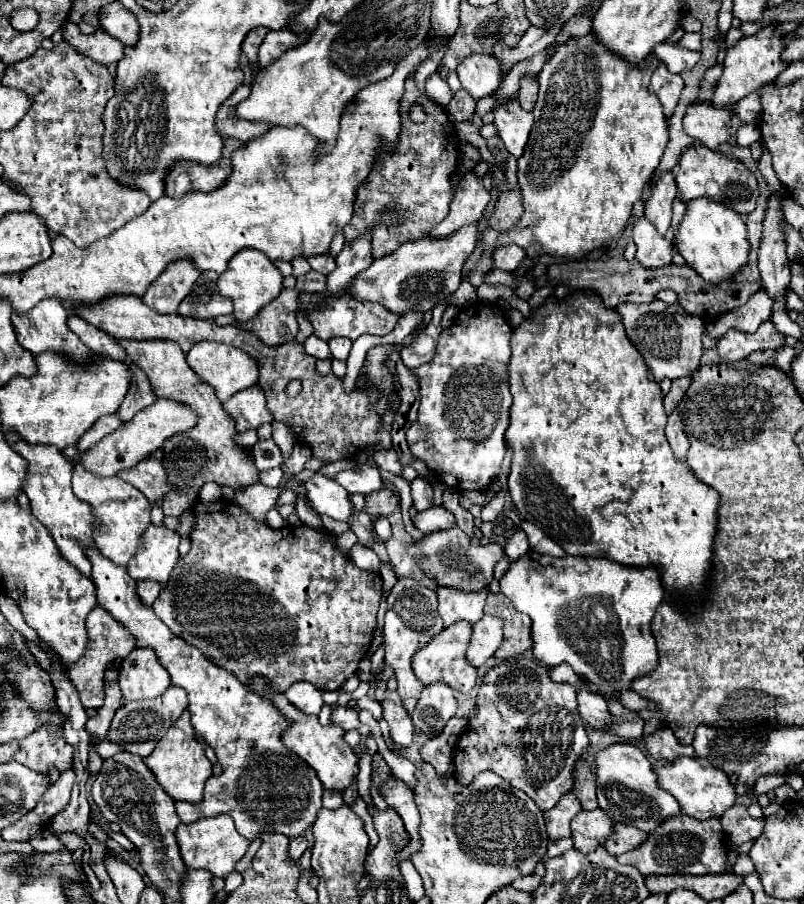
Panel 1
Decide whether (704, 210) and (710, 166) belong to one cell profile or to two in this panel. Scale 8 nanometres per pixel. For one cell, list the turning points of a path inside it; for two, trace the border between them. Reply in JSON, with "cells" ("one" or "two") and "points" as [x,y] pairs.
{"cells":"two","points":[[686,204],[707,196],[708,200],[723,204],[725,207],[735,211],[735,213],[745,217]]}

